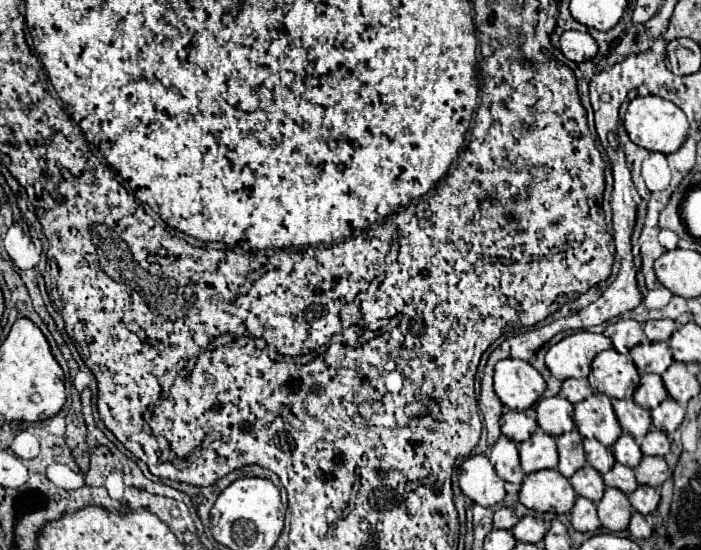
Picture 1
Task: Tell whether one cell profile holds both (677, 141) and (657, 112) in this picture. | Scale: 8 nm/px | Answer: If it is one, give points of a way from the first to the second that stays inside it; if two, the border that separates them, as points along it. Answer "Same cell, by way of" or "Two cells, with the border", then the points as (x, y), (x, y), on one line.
Same cell, by way of (665, 126)

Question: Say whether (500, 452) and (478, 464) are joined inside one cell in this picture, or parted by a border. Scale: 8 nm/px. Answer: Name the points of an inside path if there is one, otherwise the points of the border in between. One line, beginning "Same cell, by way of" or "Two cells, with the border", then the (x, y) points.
Two cells, with the border (489, 457), (497, 475), (506, 482)

